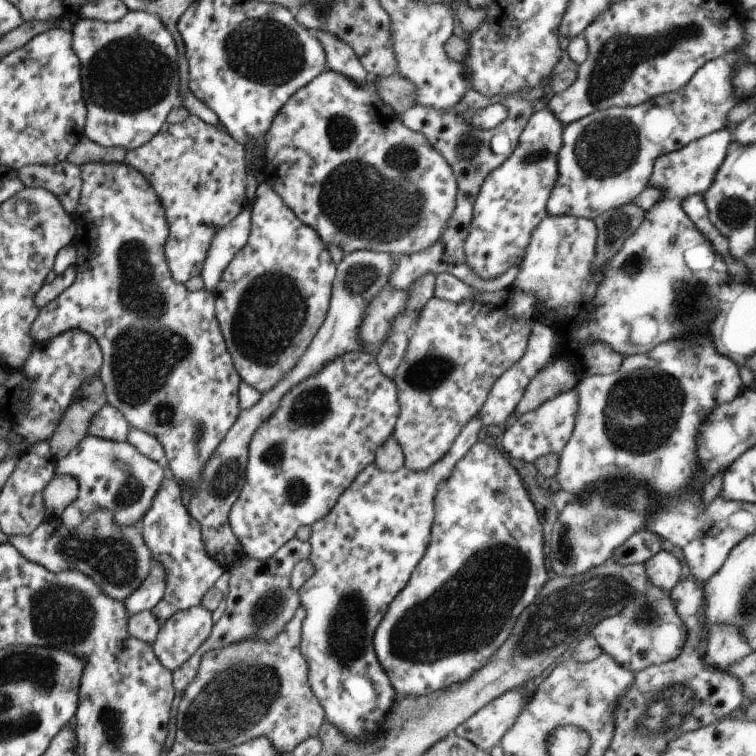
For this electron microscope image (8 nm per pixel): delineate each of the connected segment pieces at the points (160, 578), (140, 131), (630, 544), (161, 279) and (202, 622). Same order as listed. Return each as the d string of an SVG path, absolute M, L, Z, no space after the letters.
M154 560L146 580L124 600L127 613L130 614L129 626L136 614L150 612L162 600L166 583L167 576L163 564Z
M129 11L125 14L124 18L113 23L99 21L98 19L79 18L78 22L73 24L71 31L73 34L74 50L76 50L81 59L82 98L84 98L87 108L84 127L85 136L103 147L126 147L127 150L131 151L142 146L162 128L170 110L181 106L181 100L179 99L179 54L173 41L173 36L155 14L144 11Z
M646 528L634 533L614 551L613 561L621 565L645 563L662 550L663 538Z
M124 162L82 163L79 169L81 170L82 183L76 212L81 214L82 225L78 235L72 242L78 258L74 264L77 273L74 282L62 294L59 294L52 302L40 308L40 313L38 313L37 320L33 322L30 334L33 335L35 342L42 342L43 340L53 339L55 336L74 328L87 331L97 339L102 347L102 354L105 354L105 364L102 365L99 377L105 388L107 404L121 410L129 421L130 427L147 432L158 439L158 442L163 446L171 475L179 484L181 499L188 506L195 491L199 488L206 463L210 460L212 453L222 442L228 430L231 429L241 411L239 386L242 380L233 365L230 351L226 346L225 338L215 315L215 295L205 288L199 291L189 291L185 284L180 284L173 279L170 267L165 259L165 244L169 237L169 224L165 217L165 210L161 205L158 194L155 193L154 187L138 169Z
M200 605L190 607L183 611L176 611L170 618L167 618L159 627L155 641L151 643L154 654L158 660L171 671L182 666L184 662L200 648L200 645L210 636L214 622L212 612L202 608Z

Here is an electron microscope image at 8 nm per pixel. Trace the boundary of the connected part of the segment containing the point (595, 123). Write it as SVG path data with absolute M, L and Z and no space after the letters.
M739 50L727 52L725 55L708 61L704 66L701 66L681 89L670 91L669 93L662 93L660 96L652 97L650 100L646 100L642 104L633 107L610 107L604 110L597 110L591 115L571 122L569 125L565 125L563 128L562 148L559 150L557 156L559 175L557 178L557 183L552 189L551 195L549 196L547 202L547 214L556 216L572 215L573 217L584 217L594 220L596 217L599 217L601 214L604 214L609 210L635 201L644 188L646 188L650 175L653 173L655 160L659 156L674 151L679 151L692 141L701 139L706 135L712 134L713 132L724 128L725 123L727 122L726 115L728 114L728 111L738 102L737 98L734 96L733 74L735 73L737 62L741 61L742 59L743 55L739 52Z

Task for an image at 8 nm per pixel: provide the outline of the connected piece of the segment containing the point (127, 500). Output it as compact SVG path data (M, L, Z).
M88 434L65 457L55 461L55 472L73 476L79 484L76 500L60 515L70 529L76 529L98 509L113 511L115 521L123 528L139 526L165 478L162 465L138 452L128 441L116 442Z

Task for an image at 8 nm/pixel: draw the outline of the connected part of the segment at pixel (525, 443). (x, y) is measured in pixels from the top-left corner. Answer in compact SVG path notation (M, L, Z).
M575 388L558 393L554 398L544 401L530 412L521 414L519 419L508 428L504 428L503 447L510 456L534 462L545 454L559 455L568 444L575 427L579 396Z

